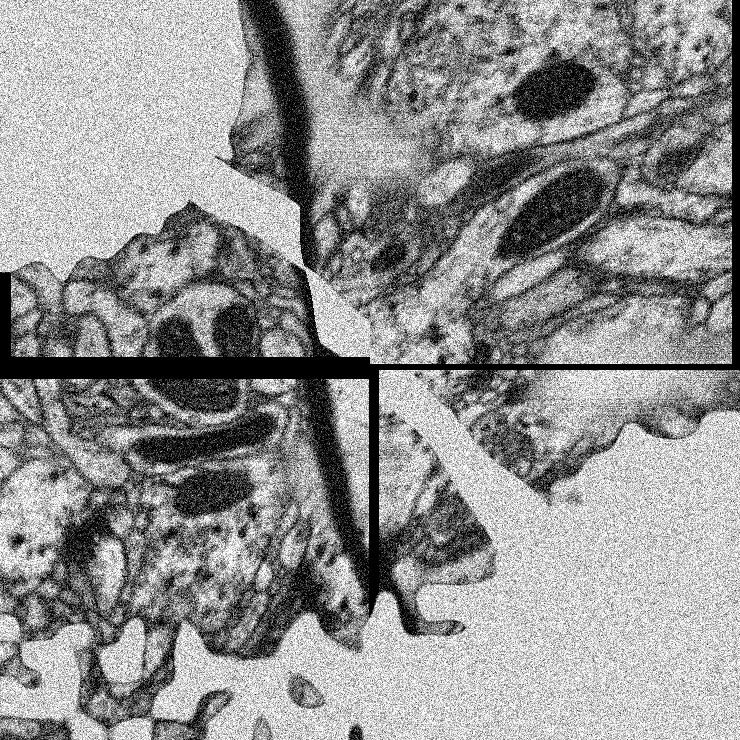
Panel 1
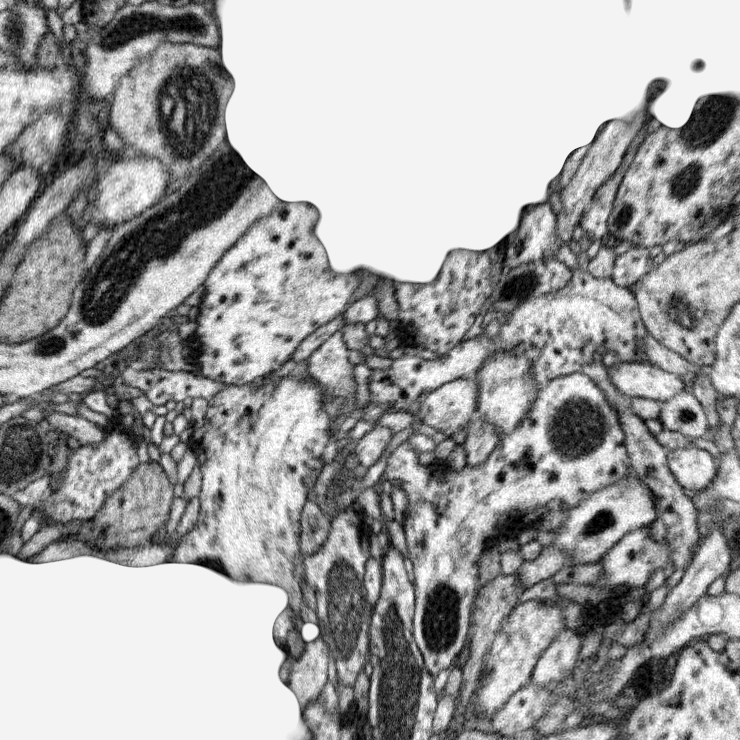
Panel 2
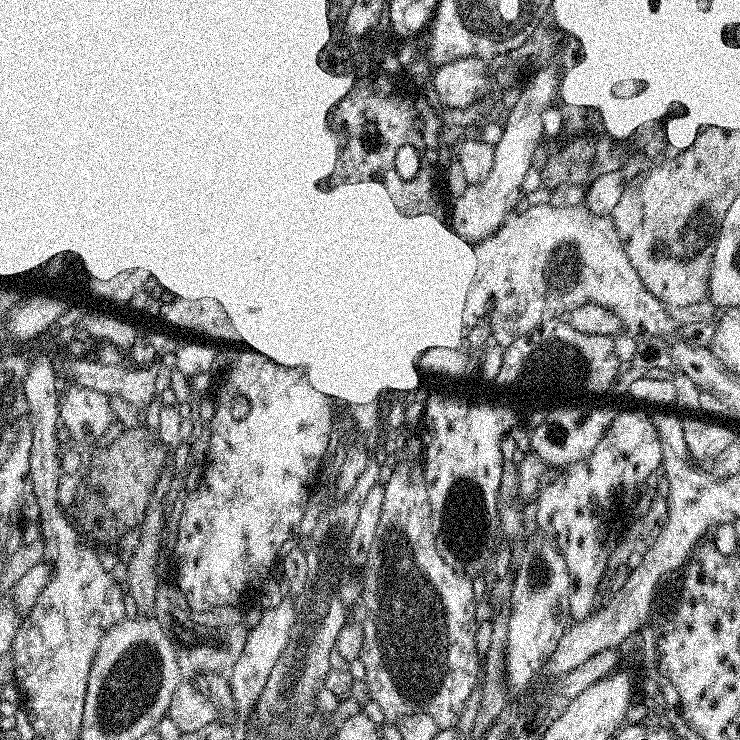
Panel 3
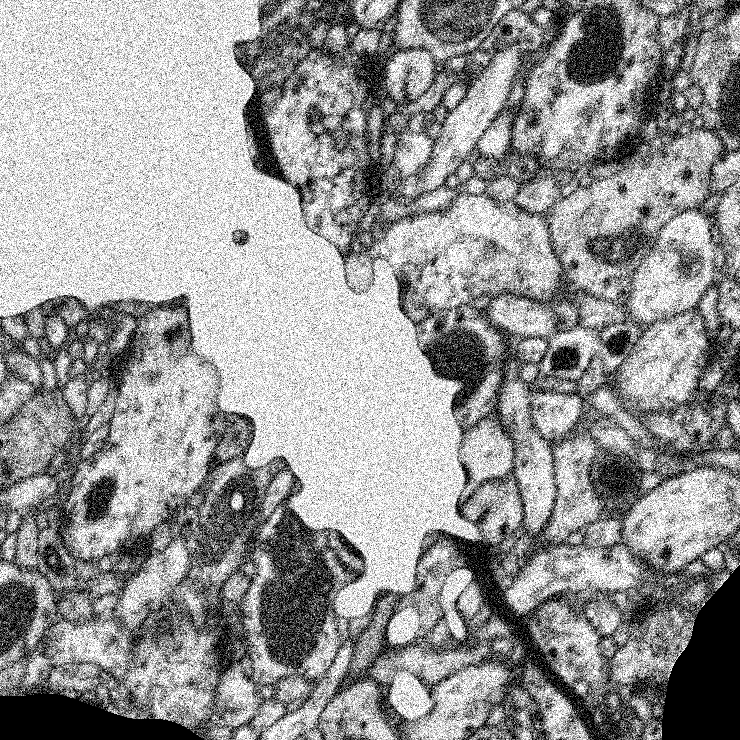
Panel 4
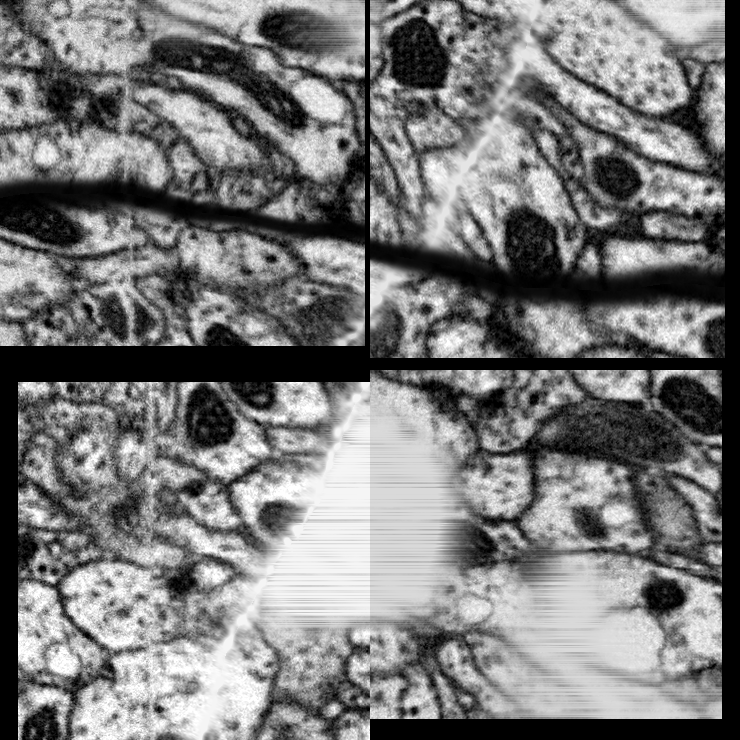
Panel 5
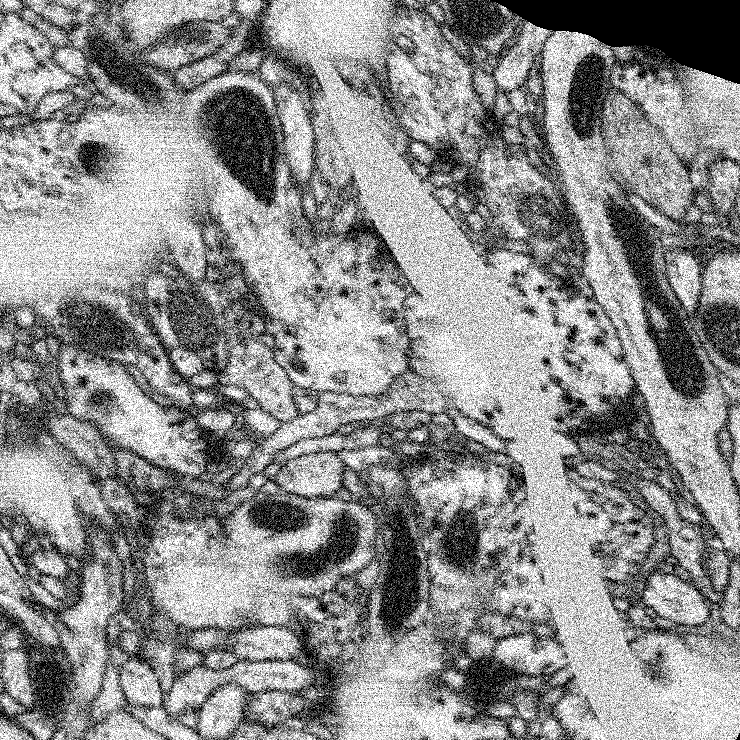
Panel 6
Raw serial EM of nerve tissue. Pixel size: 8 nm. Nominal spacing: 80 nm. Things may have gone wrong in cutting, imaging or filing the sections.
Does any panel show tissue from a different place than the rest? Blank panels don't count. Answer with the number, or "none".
5

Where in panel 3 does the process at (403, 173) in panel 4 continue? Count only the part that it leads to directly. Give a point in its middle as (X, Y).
(476, 160)

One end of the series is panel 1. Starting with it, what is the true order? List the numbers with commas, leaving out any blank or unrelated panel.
1, 6, 2, 4, 3

